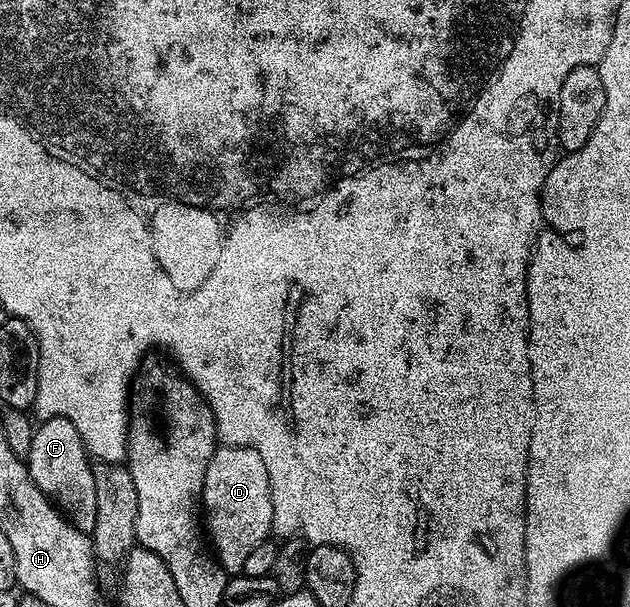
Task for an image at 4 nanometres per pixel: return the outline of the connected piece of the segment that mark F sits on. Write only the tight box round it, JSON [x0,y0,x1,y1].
[25,417,97,533]

